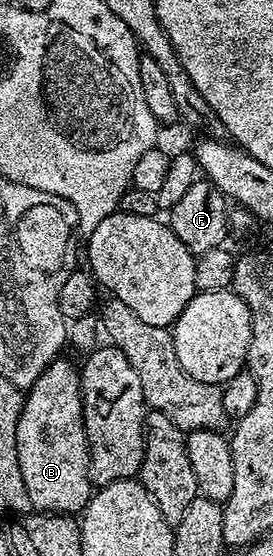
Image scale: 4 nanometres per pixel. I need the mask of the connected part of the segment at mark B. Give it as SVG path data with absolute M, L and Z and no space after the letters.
M57 359L48 364L46 371L42 371L42 375L38 375L38 379L27 390L16 428L16 450L18 451L18 467L22 471L22 483L26 483L26 495L30 495L32 509L41 513L80 515L88 505L88 500L92 498L94 482L91 473L88 472L88 437L84 433L84 408L80 398L80 370L75 364L72 366L70 362L64 360Z

